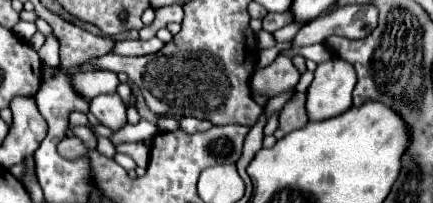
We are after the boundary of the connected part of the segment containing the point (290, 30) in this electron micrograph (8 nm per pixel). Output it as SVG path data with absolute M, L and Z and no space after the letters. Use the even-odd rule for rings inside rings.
M291 23L273 33L277 43L291 41L304 24Z

